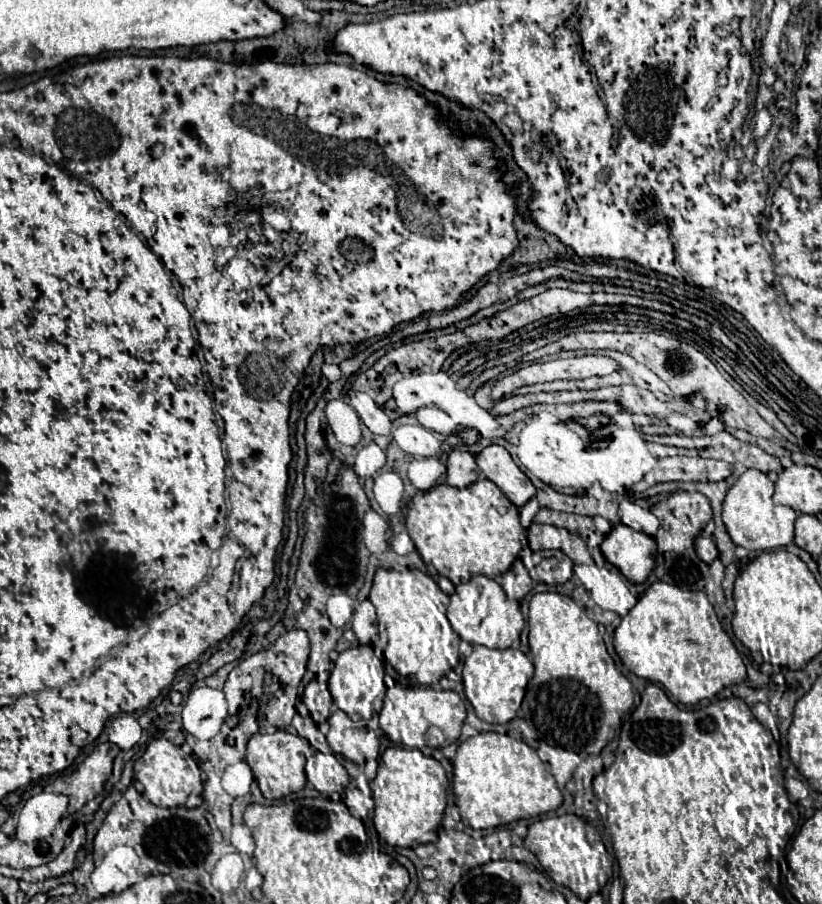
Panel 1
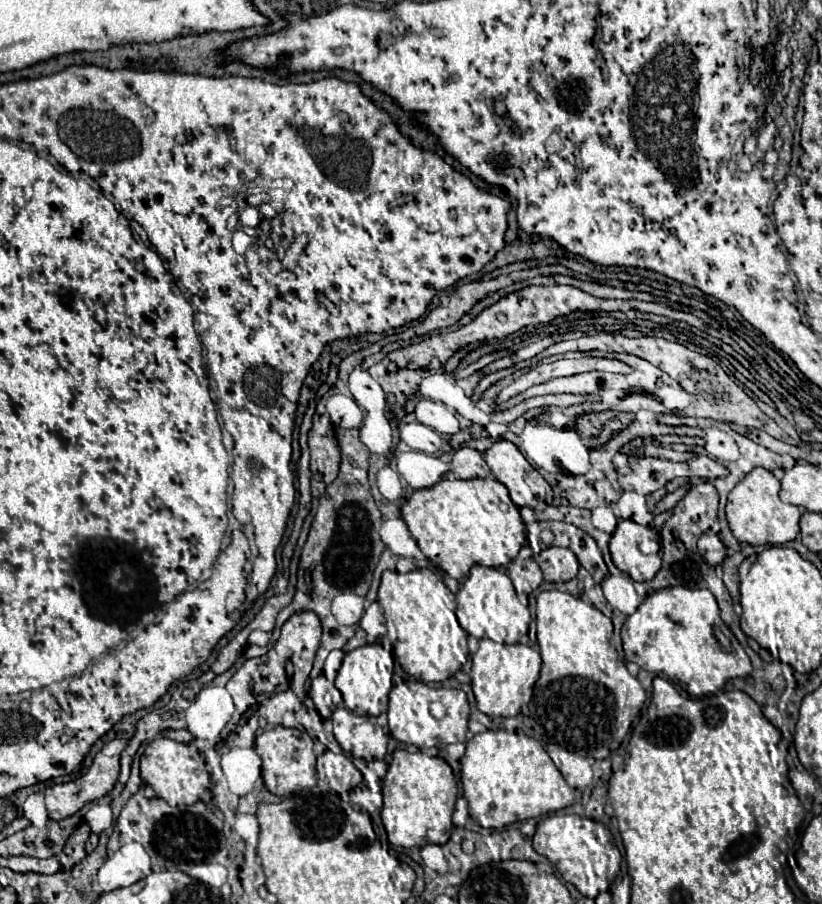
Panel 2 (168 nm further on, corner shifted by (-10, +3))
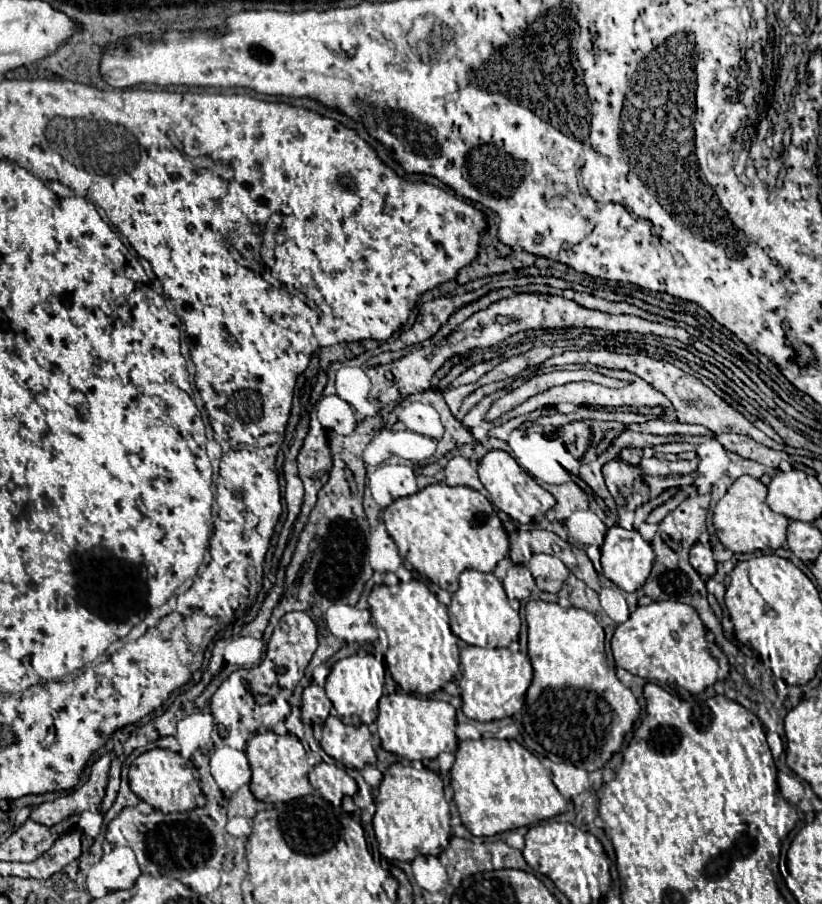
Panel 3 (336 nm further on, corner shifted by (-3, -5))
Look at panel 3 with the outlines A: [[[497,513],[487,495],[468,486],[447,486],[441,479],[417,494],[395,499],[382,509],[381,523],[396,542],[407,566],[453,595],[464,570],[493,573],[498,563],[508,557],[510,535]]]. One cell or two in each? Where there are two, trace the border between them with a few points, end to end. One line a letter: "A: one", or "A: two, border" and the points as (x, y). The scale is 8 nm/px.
A: one

